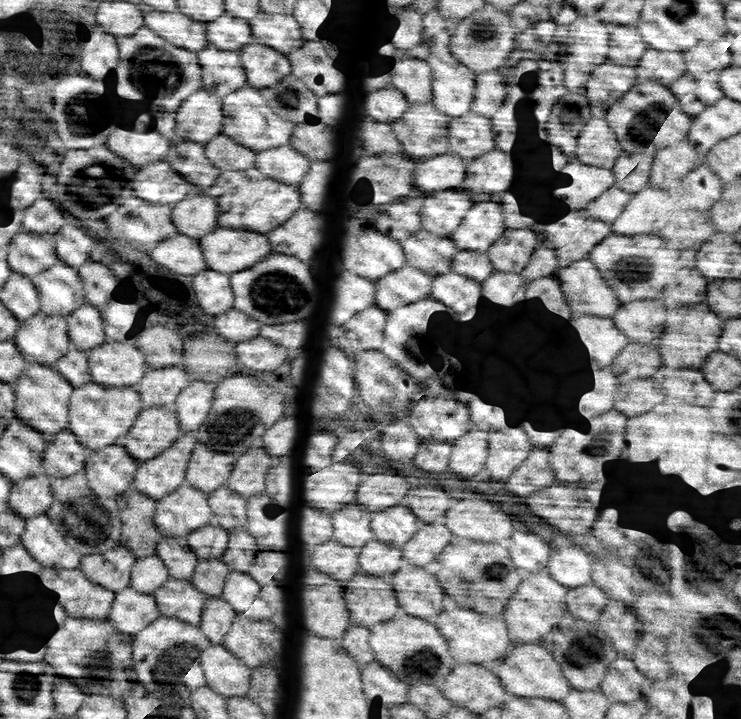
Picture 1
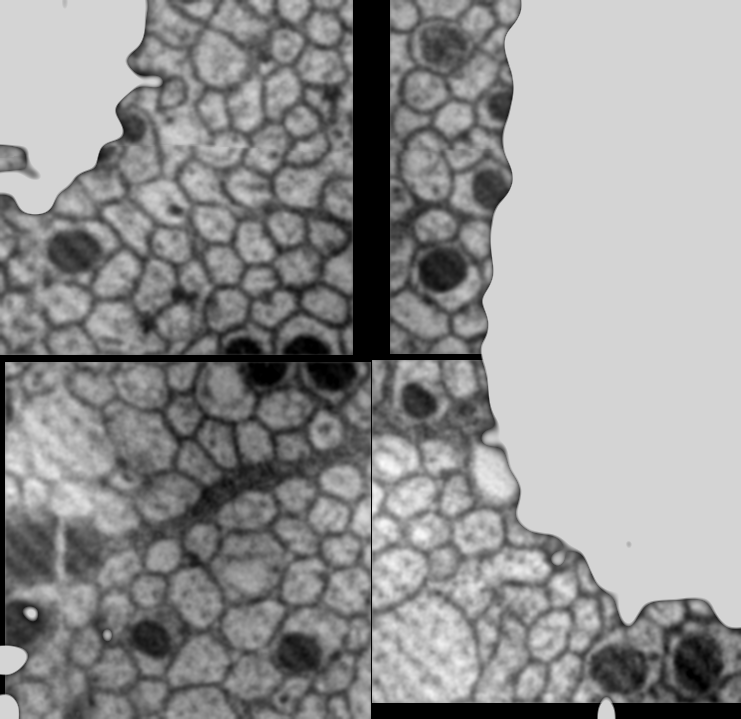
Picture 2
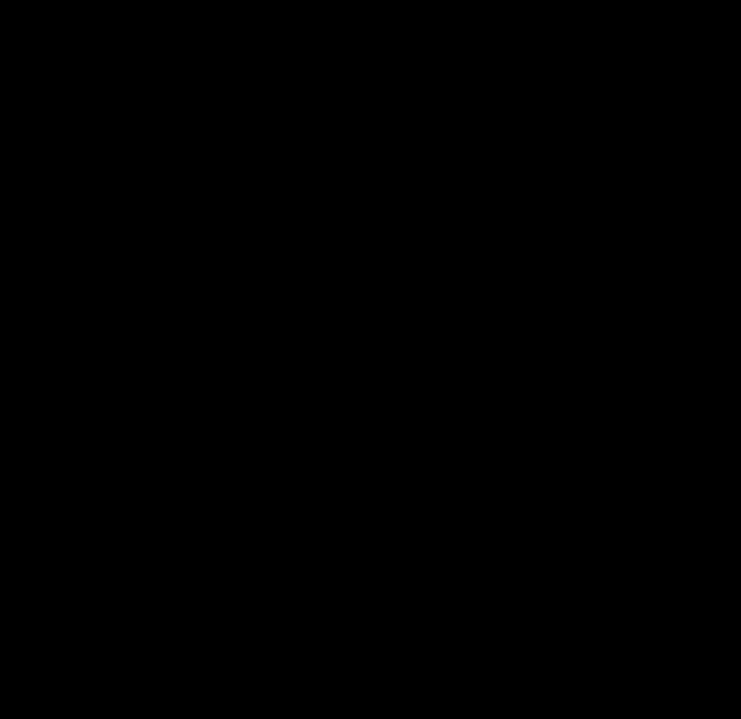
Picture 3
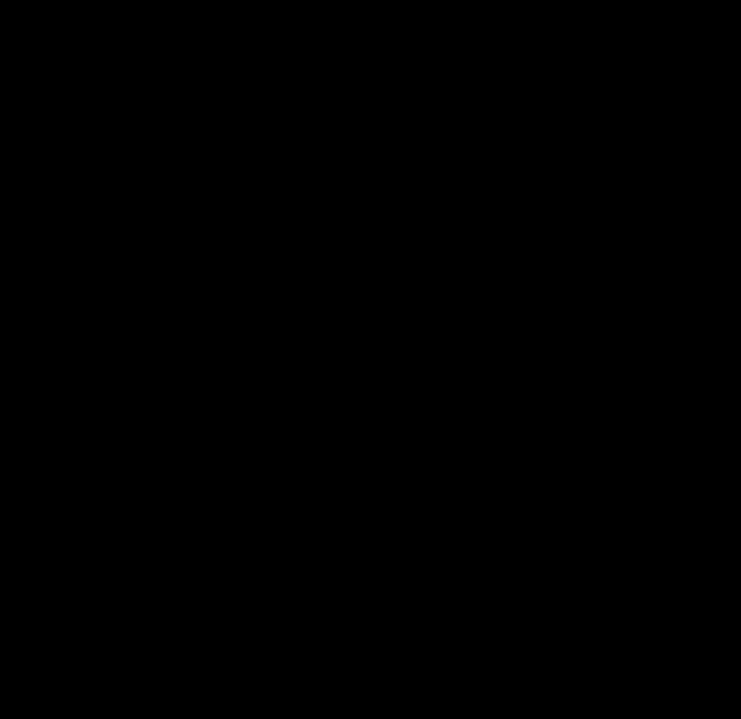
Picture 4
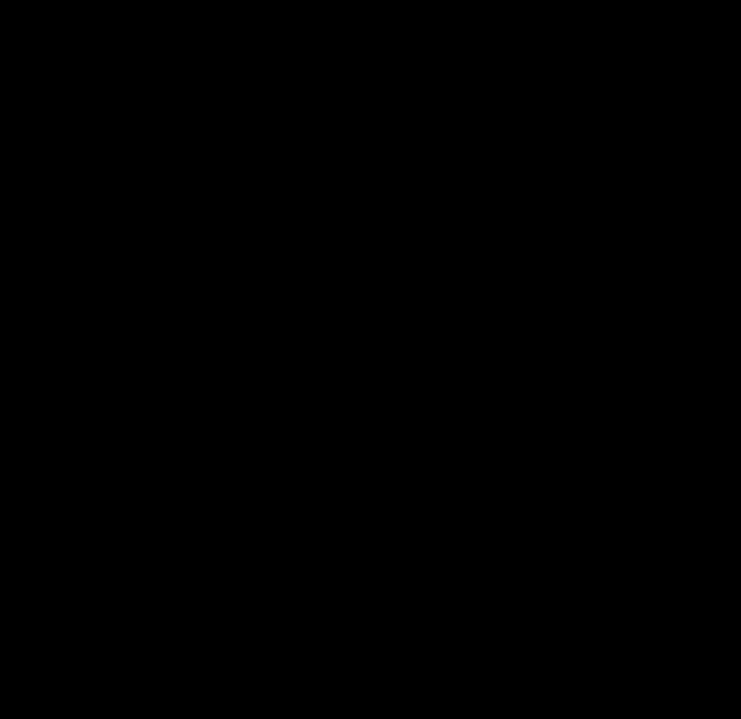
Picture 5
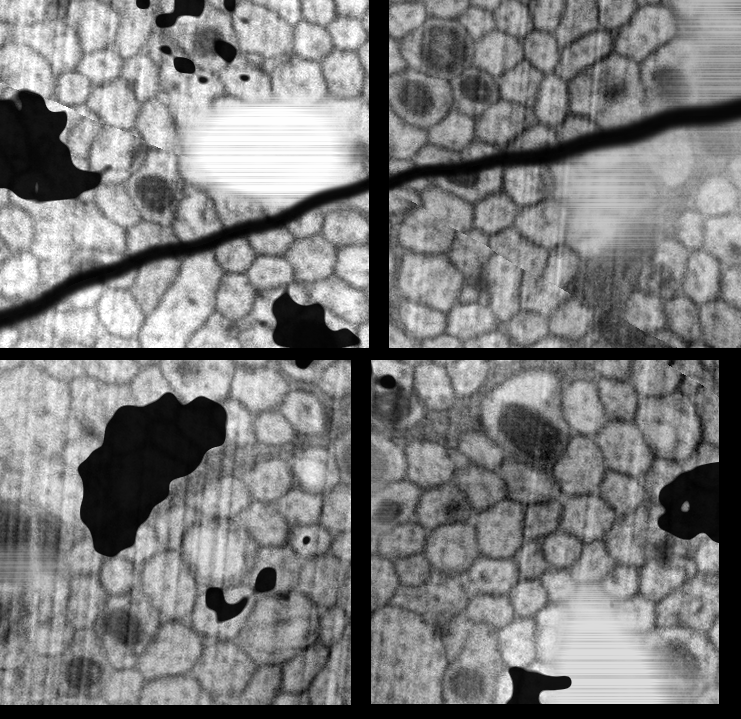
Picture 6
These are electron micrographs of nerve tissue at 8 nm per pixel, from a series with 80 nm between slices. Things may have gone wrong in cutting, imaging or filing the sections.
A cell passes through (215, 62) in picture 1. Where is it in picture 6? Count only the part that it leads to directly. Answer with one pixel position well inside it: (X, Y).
(552, 107)

